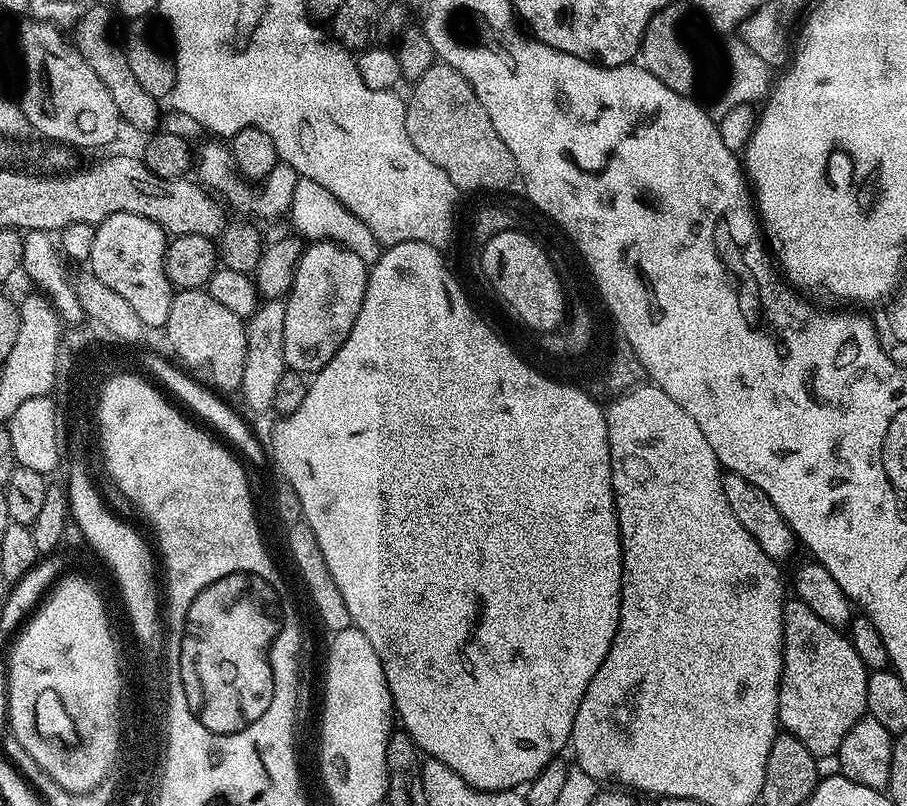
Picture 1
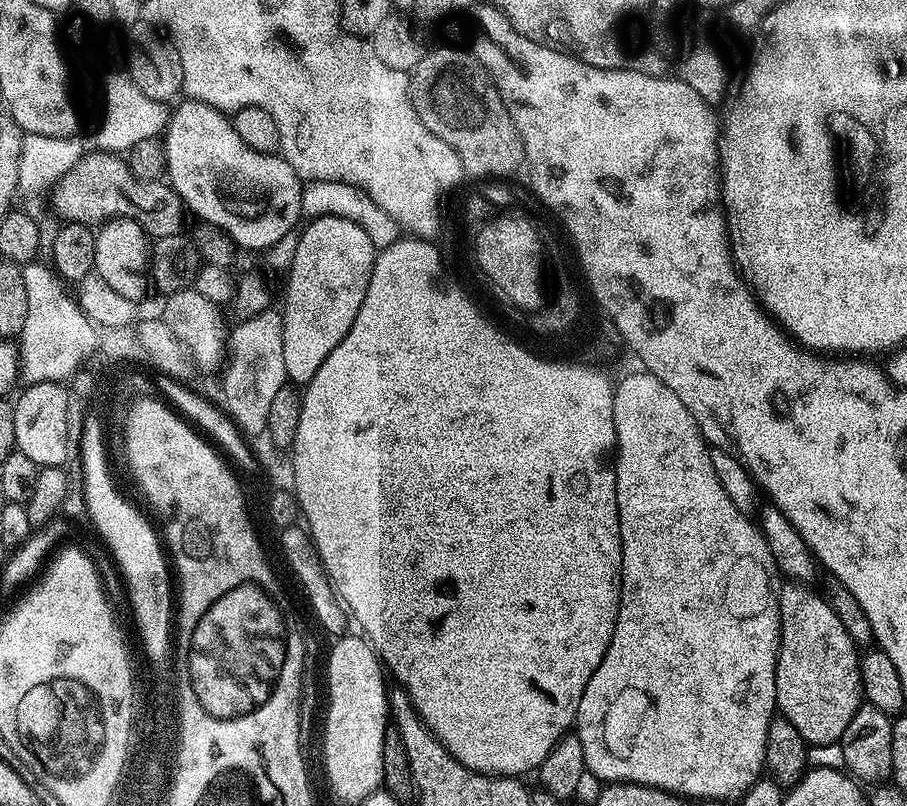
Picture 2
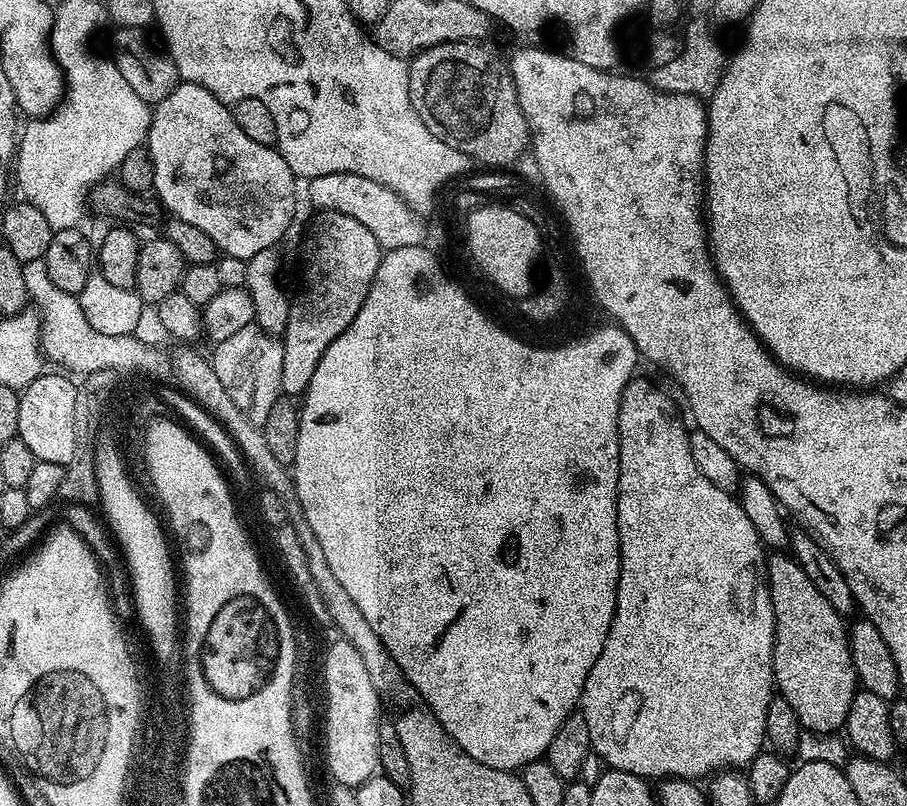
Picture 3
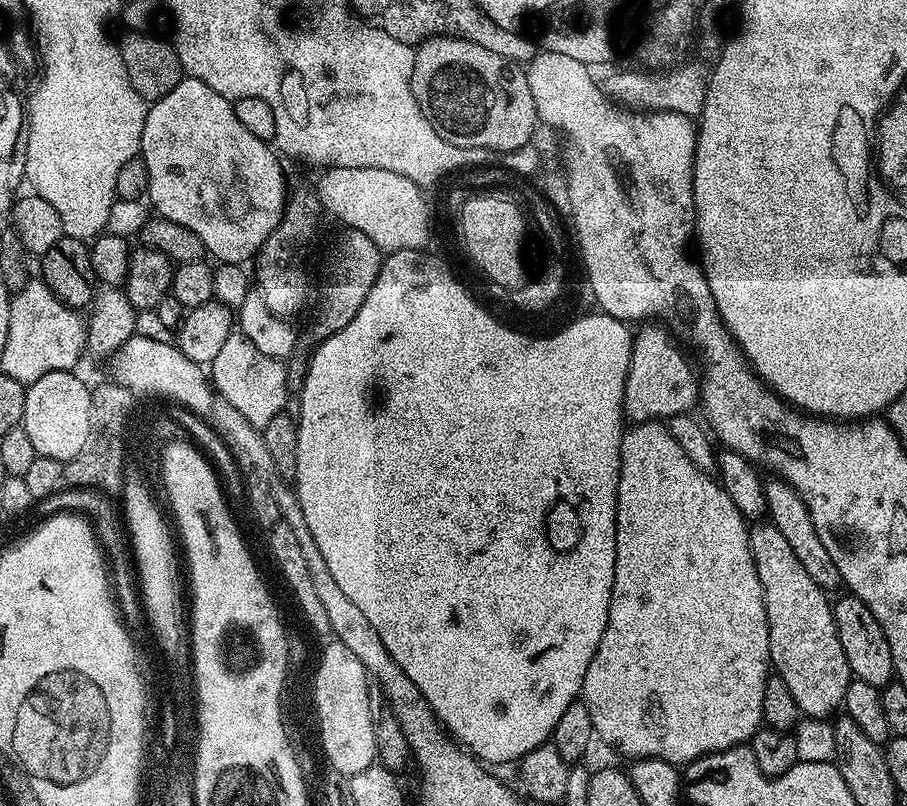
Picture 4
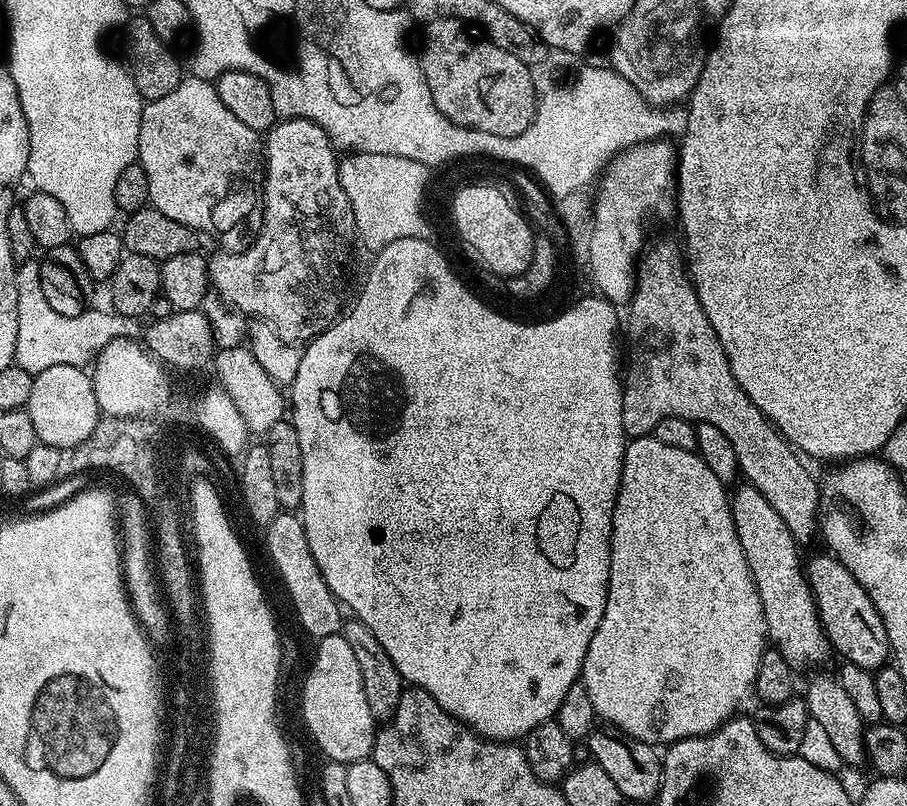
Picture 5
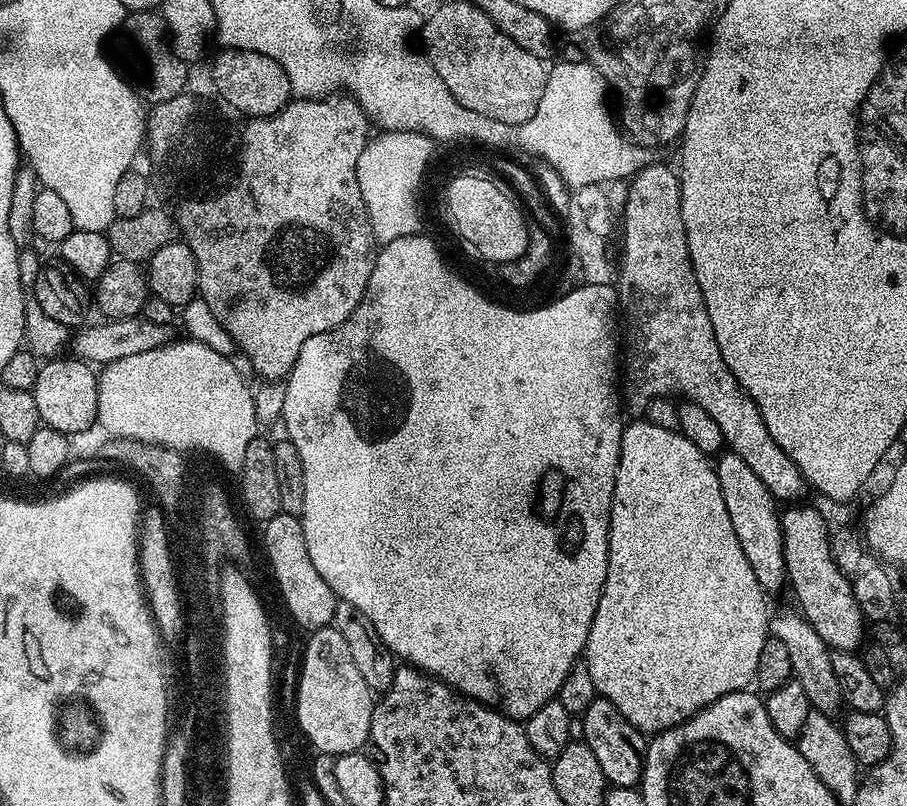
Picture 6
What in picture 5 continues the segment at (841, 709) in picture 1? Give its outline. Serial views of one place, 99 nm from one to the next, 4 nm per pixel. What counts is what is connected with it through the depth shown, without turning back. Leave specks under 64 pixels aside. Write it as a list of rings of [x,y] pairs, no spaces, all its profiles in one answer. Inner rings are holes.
[[[737,483],[731,489],[730,499],[738,542],[742,542],[742,554],[746,554],[746,566],[750,566],[750,574],[762,602],[764,621],[768,627],[767,639],[780,651],[782,658],[792,664],[793,669],[801,670],[811,664],[822,663],[830,656],[830,645],[820,621],[820,611],[812,600],[808,573],[802,556],[800,560],[801,549],[795,538],[790,530],[786,530],[786,522],[782,522],[774,506],[758,494],[753,484]]]

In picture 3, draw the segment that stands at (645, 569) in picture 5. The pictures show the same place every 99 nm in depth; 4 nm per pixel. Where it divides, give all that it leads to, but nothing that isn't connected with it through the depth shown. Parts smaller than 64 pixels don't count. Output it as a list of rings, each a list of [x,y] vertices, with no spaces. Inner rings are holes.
[[[633,378],[620,399],[618,434],[620,435],[620,473],[616,491],[618,510],[618,538],[620,539],[620,577],[616,591],[616,609],[610,634],[594,670],[586,678],[586,686],[580,695],[578,712],[584,716],[589,731],[591,751],[600,756],[608,768],[617,768],[645,778],[676,777],[695,781],[698,776],[711,777],[725,770],[744,770],[765,747],[766,710],[774,695],[772,678],[772,651],[776,627],[774,610],[768,589],[768,562],[766,546],[758,538],[758,530],[746,518],[739,499],[726,490],[718,490],[690,454],[689,429],[676,417],[676,408],[664,392],[656,392],[652,384],[641,378]]]

